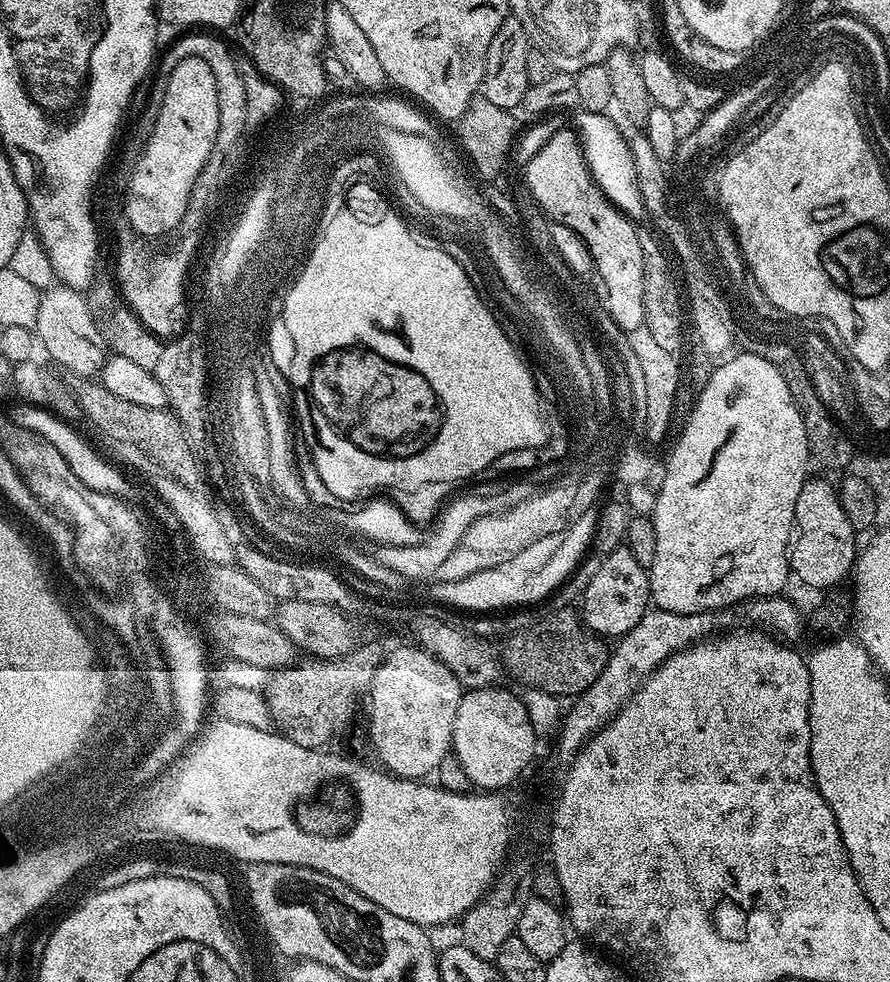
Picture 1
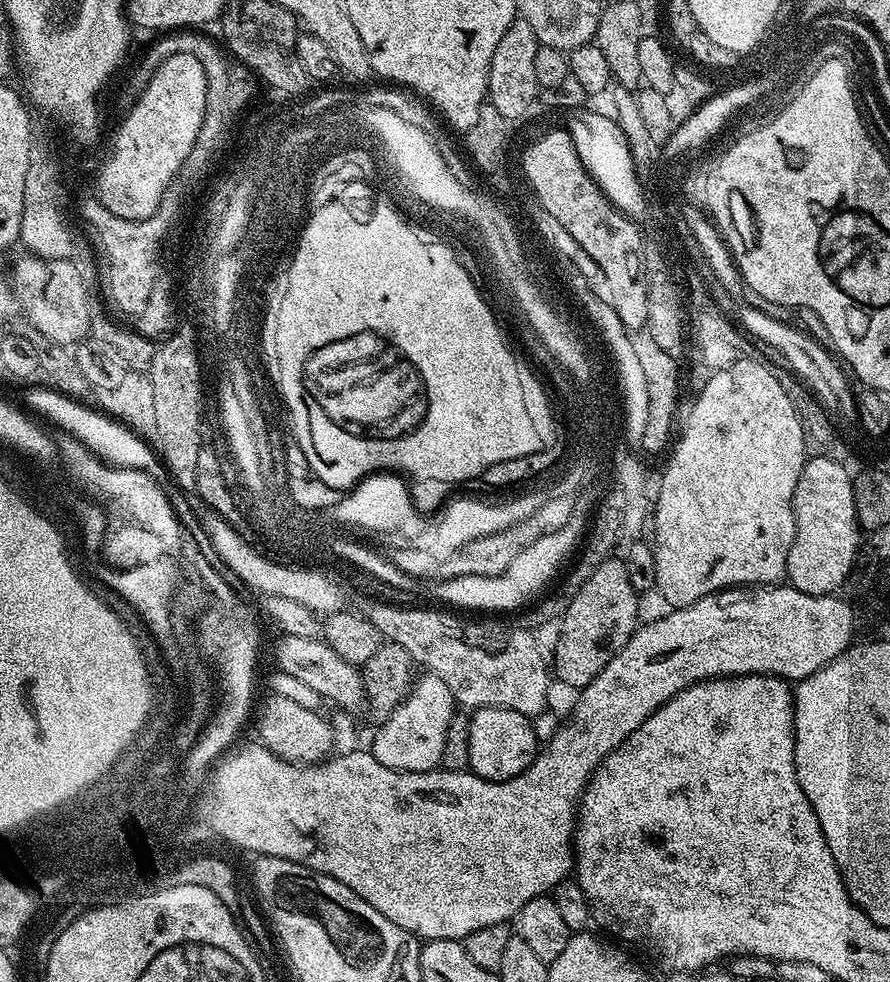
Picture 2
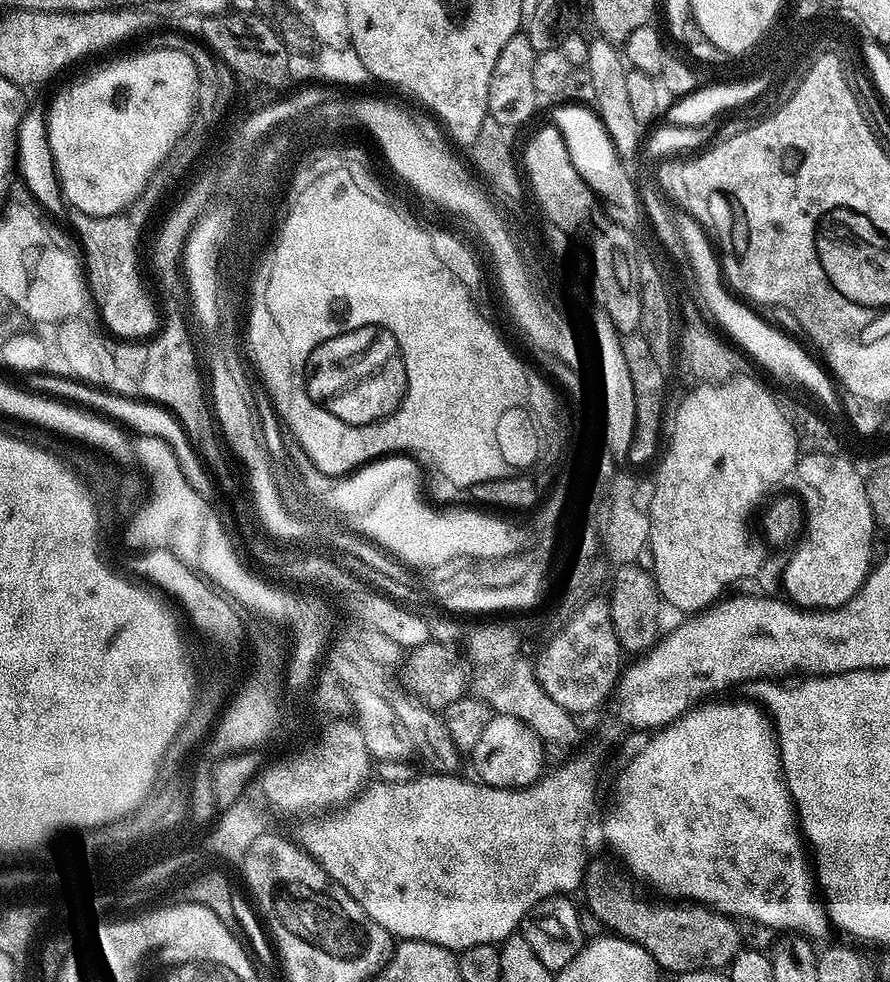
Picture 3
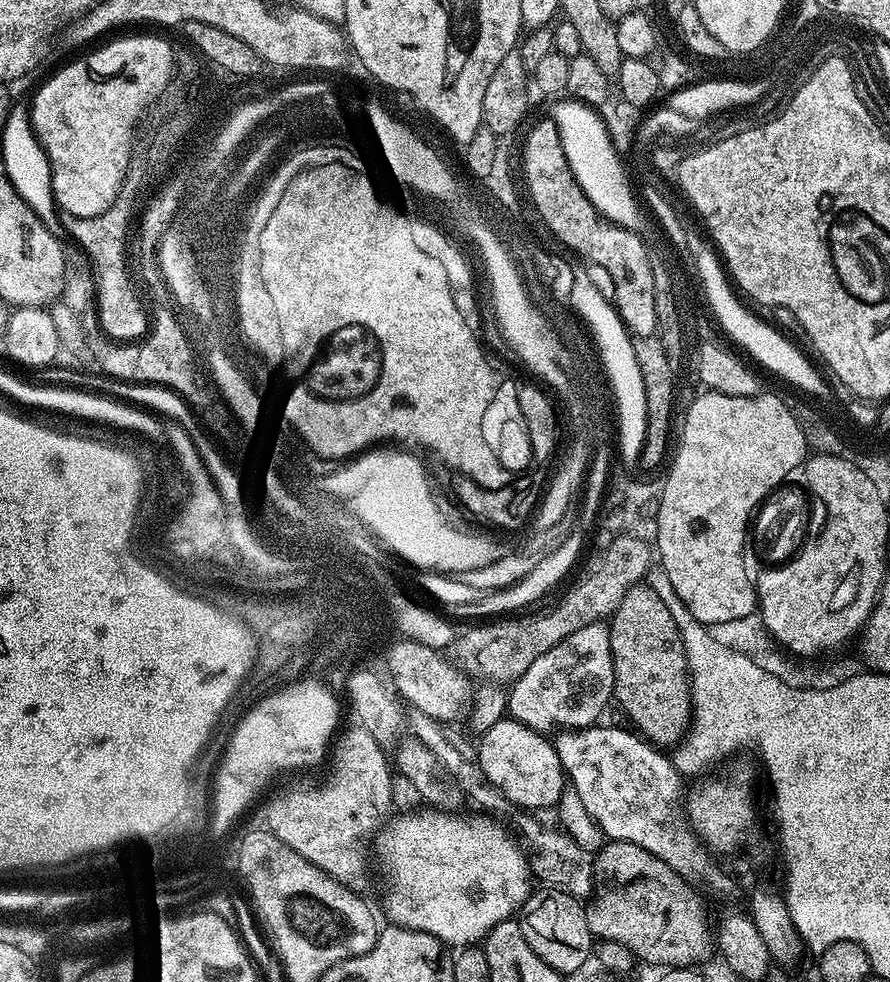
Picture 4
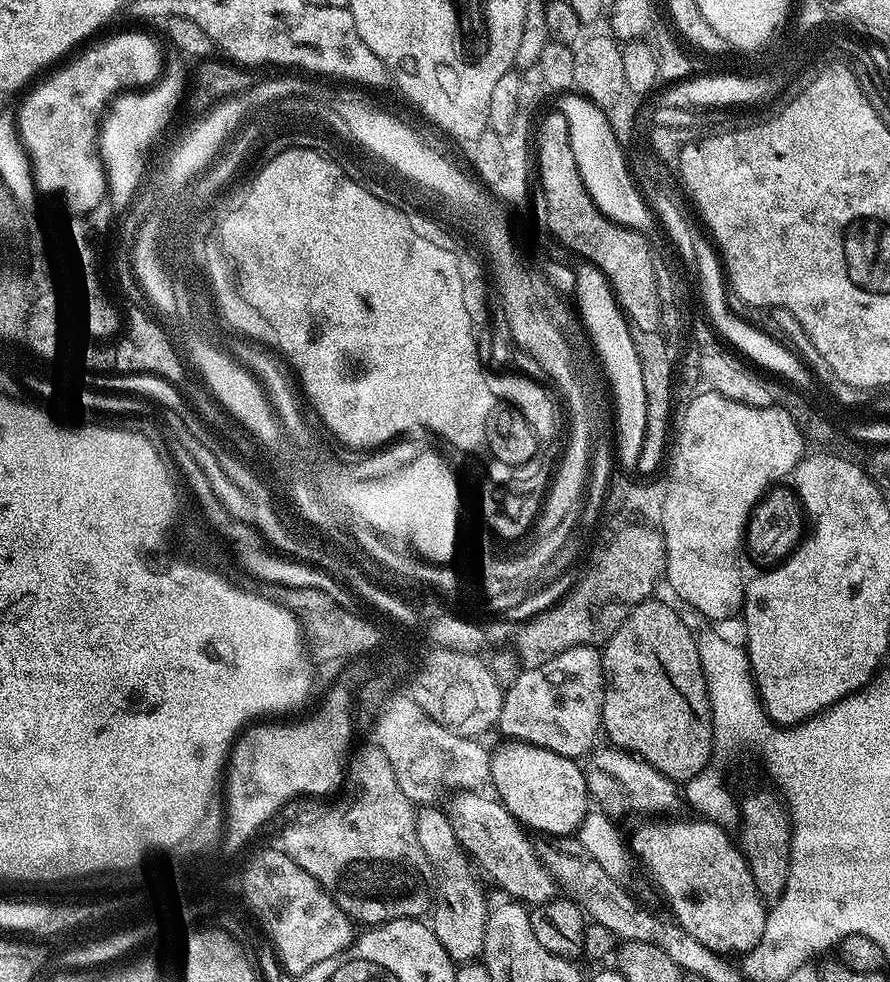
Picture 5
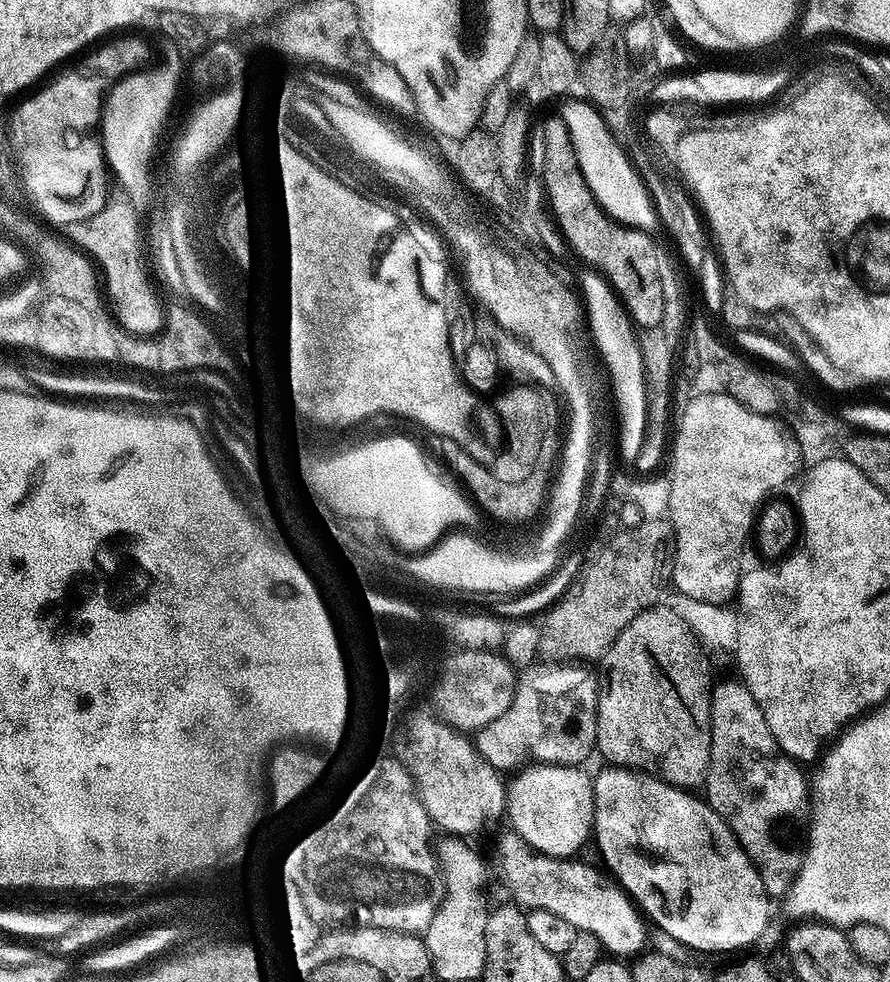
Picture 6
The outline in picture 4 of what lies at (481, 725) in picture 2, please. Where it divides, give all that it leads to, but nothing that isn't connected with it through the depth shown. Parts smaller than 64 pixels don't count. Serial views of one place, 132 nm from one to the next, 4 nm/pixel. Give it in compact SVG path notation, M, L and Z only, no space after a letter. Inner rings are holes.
M503 718L495 722L490 730L486 730L479 737L478 742L480 742L478 763L482 774L486 774L488 782L493 784L499 792L506 794L506 798L513 806L520 810L537 810L536 808L550 808L552 810L557 807L566 777L564 767L560 765L560 759L556 753L556 745L547 735L528 728L518 720Z

